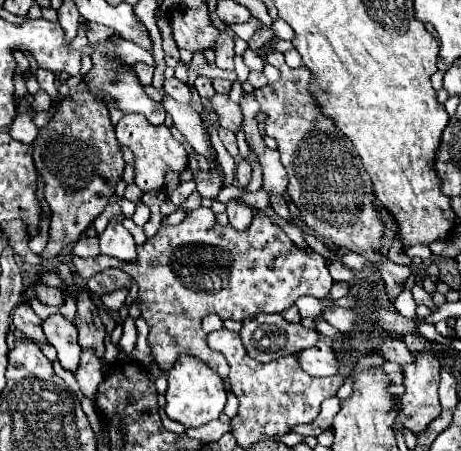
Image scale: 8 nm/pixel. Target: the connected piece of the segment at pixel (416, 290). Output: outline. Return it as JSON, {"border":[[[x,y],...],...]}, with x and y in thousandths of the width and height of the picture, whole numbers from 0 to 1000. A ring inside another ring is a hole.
{"border":[[[902,630],[902,634],[894,639],[894,652],[898,652],[898,665],[902,665],[907,674],[928,678],[937,692],[946,692],[946,687],[950,687],[950,678],[937,670],[937,656],[933,656],[933,652],[924,652],[915,634],[907,634],[907,630]]]}

